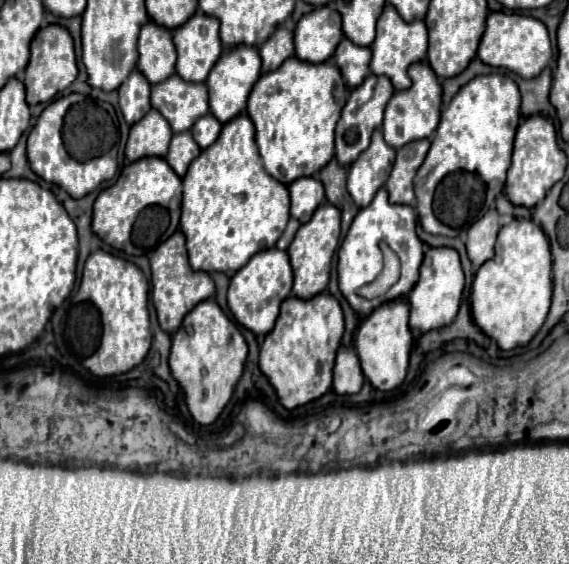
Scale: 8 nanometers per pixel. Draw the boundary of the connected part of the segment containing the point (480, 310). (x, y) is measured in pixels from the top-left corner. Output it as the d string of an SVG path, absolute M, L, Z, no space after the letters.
M514 218L502 226L494 258L486 260L472 284L472 318L502 350L526 346L544 324L552 296L552 256L546 234L532 220Z

